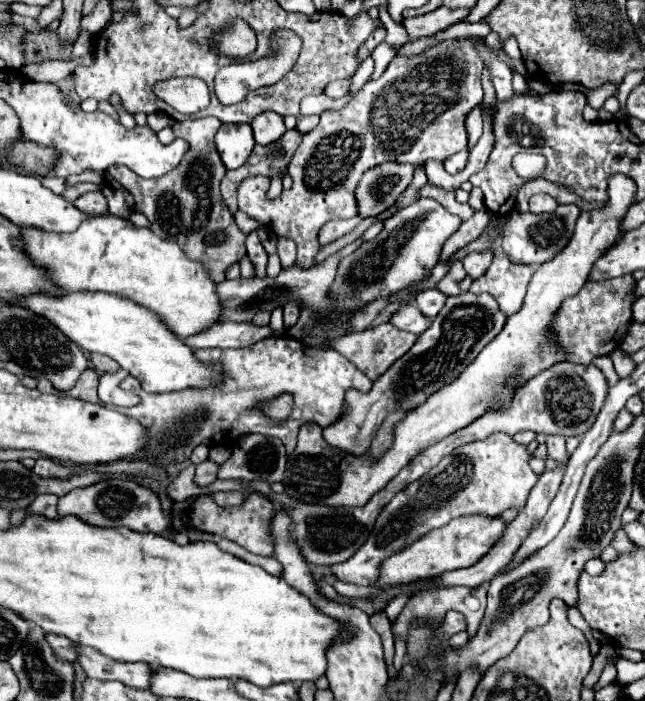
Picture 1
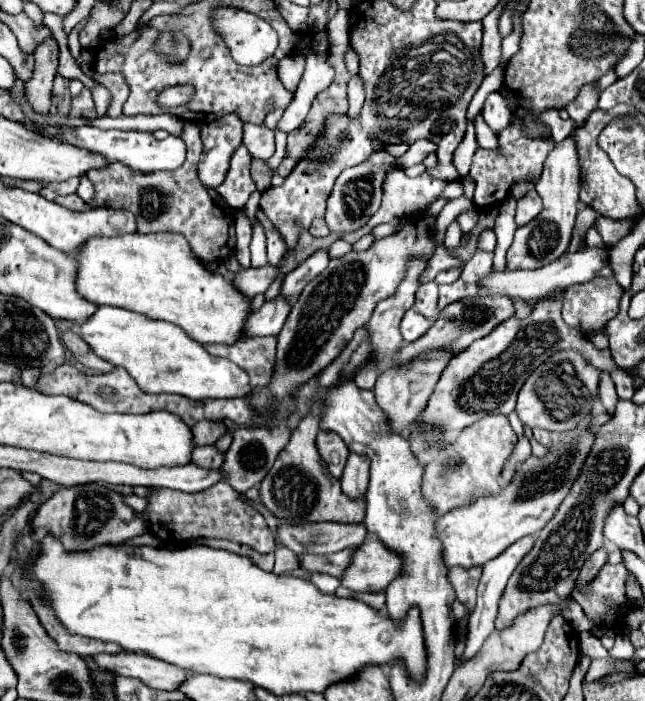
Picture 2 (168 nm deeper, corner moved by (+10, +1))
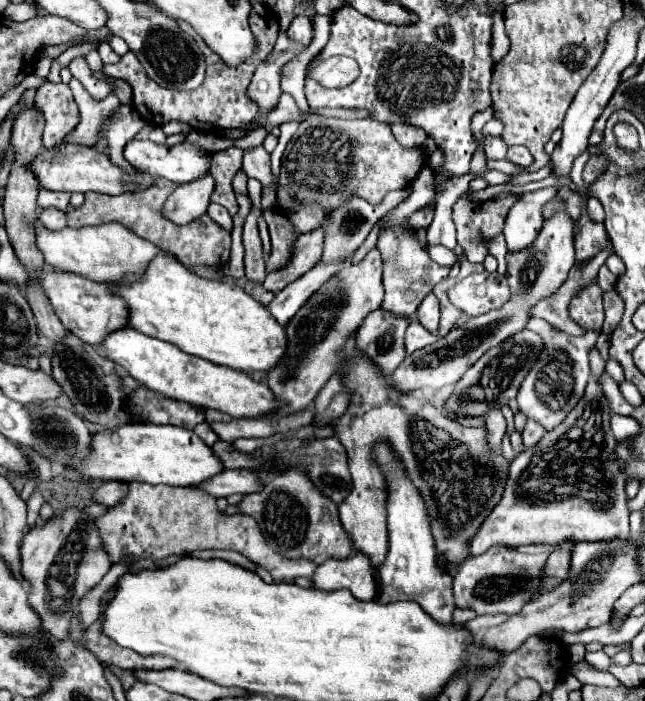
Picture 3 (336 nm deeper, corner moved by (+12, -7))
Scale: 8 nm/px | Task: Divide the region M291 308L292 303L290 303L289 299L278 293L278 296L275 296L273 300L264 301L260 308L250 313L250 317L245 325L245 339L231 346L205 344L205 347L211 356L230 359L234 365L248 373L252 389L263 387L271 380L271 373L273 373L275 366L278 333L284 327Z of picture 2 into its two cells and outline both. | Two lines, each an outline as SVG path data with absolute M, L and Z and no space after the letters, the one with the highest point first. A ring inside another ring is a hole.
M281 293L273 300L266 300L260 308L250 313L245 325L245 337L276 336L284 327L292 308L287 297Z
M256 336L228 346L205 344L211 356L230 359L234 365L248 373L252 389L263 387L271 380L277 352L276 336Z

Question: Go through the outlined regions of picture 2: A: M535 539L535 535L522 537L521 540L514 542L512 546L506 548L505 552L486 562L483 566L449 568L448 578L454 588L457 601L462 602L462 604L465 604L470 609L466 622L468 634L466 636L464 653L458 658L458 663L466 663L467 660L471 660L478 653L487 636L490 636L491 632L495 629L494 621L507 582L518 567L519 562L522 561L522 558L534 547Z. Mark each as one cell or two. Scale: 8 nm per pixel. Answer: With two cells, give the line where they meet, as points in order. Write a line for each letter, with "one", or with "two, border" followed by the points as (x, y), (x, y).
A: two, border (483, 566), (476, 586), (476, 600), (472, 610)

